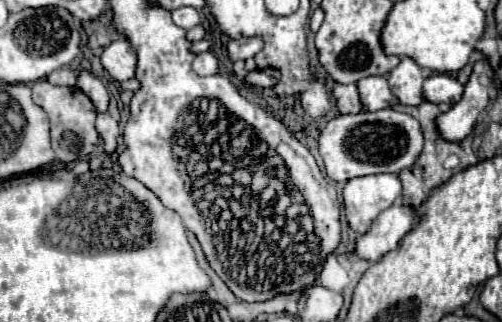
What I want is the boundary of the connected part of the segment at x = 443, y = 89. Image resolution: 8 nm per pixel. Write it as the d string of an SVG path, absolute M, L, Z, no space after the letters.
M437 73L437 75L431 75L425 83L423 83L423 91L425 91L425 99L431 101L431 103L447 103L447 105L453 105L461 99L463 95L463 85L453 77L453 75L447 75L447 73Z

